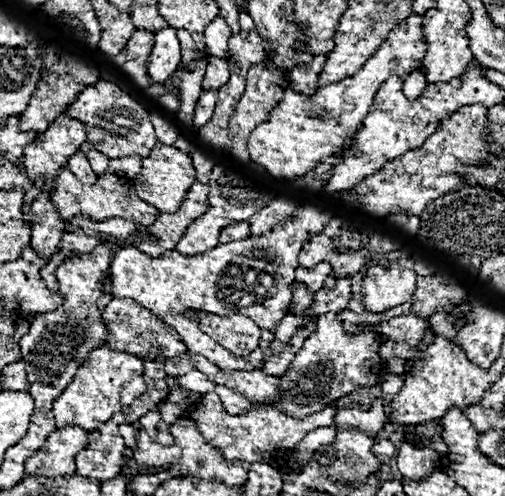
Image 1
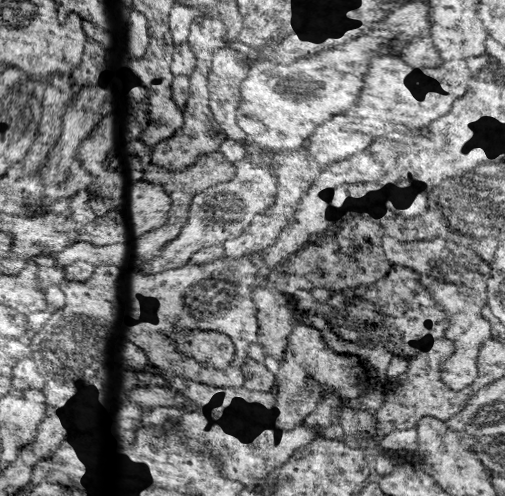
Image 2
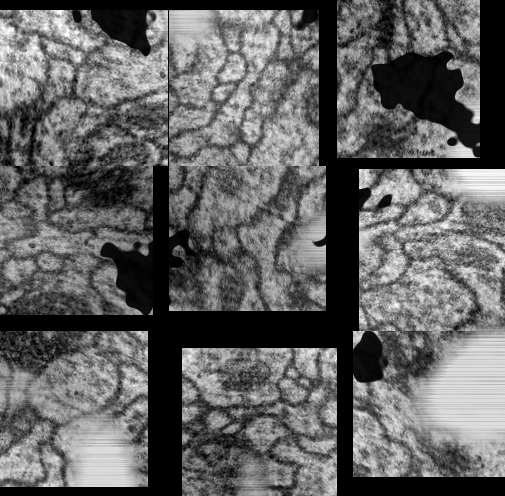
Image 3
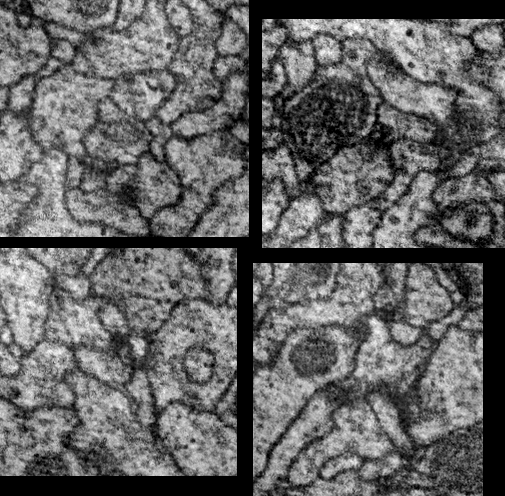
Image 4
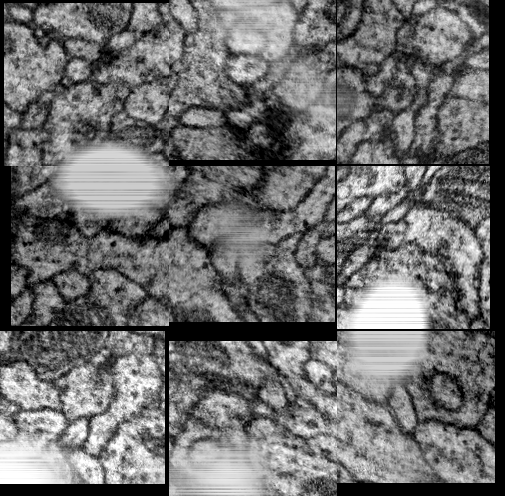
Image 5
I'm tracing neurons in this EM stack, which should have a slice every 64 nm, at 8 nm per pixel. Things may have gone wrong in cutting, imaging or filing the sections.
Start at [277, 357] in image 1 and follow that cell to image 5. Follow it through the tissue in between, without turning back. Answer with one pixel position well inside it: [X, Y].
[274, 396]

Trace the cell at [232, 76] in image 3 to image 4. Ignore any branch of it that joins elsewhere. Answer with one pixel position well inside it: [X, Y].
[233, 42]

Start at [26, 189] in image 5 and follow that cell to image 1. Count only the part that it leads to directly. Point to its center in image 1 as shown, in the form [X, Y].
[9, 141]

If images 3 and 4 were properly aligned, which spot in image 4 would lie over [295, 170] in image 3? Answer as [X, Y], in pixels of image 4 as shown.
[281, 444]

